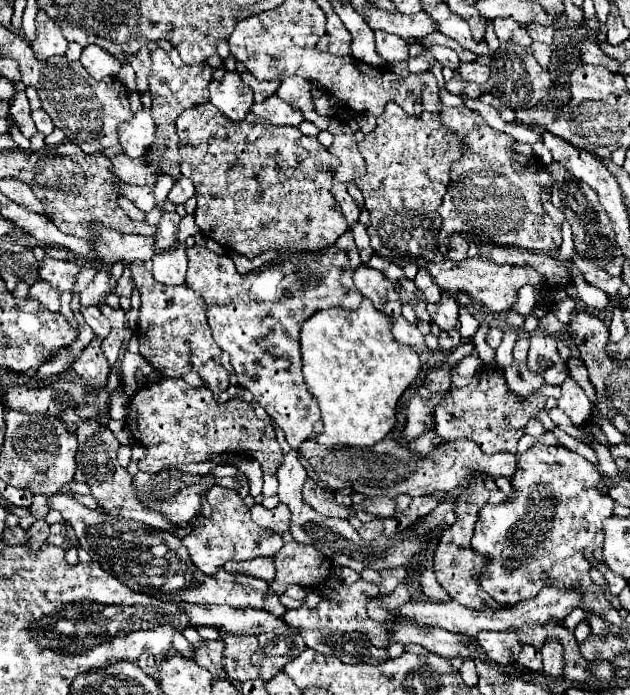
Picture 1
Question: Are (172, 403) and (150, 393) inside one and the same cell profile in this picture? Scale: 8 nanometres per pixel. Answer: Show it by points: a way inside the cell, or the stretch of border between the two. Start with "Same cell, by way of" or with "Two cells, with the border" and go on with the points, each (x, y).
Same cell, by way of (157, 400), (153, 393)

